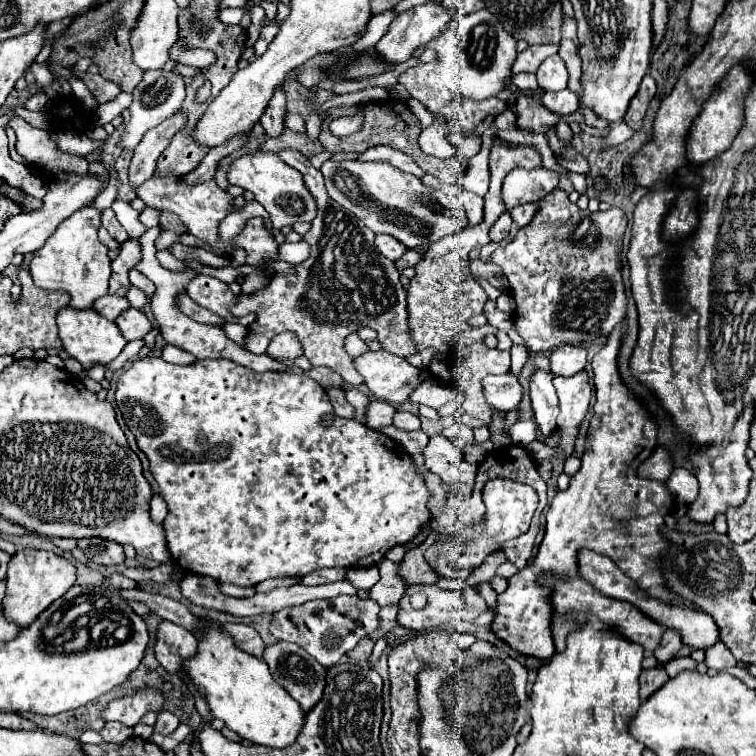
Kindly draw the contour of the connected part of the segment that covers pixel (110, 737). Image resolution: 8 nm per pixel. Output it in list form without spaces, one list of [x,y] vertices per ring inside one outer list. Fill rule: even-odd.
[[[108,722],[102,730],[100,730],[100,736],[106,740],[106,742],[126,742],[130,736],[132,736],[132,728],[128,726],[120,726],[116,722]]]

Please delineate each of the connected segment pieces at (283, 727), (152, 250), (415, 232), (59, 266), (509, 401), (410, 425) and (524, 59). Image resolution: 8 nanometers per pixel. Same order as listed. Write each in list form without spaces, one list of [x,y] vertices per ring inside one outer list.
[[[212,622],[210,634],[198,640],[198,654],[184,662],[184,672],[208,700],[214,718],[220,718],[240,738],[270,748],[286,748],[296,742],[306,712],[270,676],[264,660],[238,650],[232,638],[224,636]]]
[[[150,228],[150,230],[140,238],[142,260],[136,264],[136,270],[156,284],[156,294],[154,294],[150,306],[152,306],[152,312],[154,312],[156,322],[160,324],[160,334],[164,336],[164,340],[166,340],[168,344],[178,346],[178,348],[182,348],[182,350],[194,354],[196,358],[226,358],[226,360],[232,360],[232,362],[242,364],[242,366],[246,366],[246,368],[252,368],[252,370],[256,370],[256,372],[268,372],[268,370],[272,370],[272,372],[292,372],[292,374],[294,374],[294,372],[298,372],[298,374],[302,372],[300,368],[288,368],[288,366],[280,364],[278,360],[270,358],[268,354],[260,354],[260,356],[258,356],[258,354],[252,354],[252,352],[248,352],[246,348],[242,348],[242,346],[238,346],[236,342],[232,342],[232,340],[224,334],[222,328],[202,326],[202,324],[196,324],[196,322],[190,322],[190,318],[186,318],[182,312],[178,312],[178,310],[174,308],[174,294],[178,294],[180,290],[184,290],[184,288],[188,286],[188,282],[194,280],[200,272],[194,270],[194,268],[186,268],[186,270],[182,270],[182,272],[174,272],[174,270],[162,268],[160,262],[156,260],[156,246],[154,246],[156,234],[160,234],[158,228]]]
[[[326,160],[320,168],[326,180],[326,190],[332,200],[360,218],[374,234],[398,238],[406,248],[428,246],[466,226],[466,214],[452,202],[444,200],[442,192],[428,188],[420,178],[392,168],[390,162],[360,162],[360,160]]]
[[[86,206],[72,216],[68,216],[54,234],[46,240],[46,244],[34,252],[30,262],[30,274],[38,288],[42,290],[62,290],[70,294],[70,308],[88,310],[96,298],[108,294],[108,278],[110,278],[110,256],[108,248],[98,240],[100,212],[92,206]]]
[[[512,372],[498,374],[498,376],[486,376],[484,382],[484,396],[486,400],[498,408],[498,410],[512,410],[522,400],[522,386],[518,382],[518,376]]]
[[[396,412],[394,426],[404,428],[404,430],[416,430],[416,428],[420,428],[420,418],[410,412]]]
[[[544,44],[544,46],[528,46],[524,52],[518,54],[512,72],[536,72],[544,58],[558,54],[558,44]]]

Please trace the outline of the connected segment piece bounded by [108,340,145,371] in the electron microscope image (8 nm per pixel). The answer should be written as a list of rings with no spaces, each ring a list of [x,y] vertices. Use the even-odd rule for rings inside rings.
[[[135,340],[129,342],[125,349],[115,358],[110,364],[108,364],[109,369],[116,371],[124,366],[124,364],[132,357],[136,356],[140,349],[145,345],[143,340]]]

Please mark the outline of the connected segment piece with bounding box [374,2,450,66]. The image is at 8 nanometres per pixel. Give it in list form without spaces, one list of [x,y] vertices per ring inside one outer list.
[[[426,2],[422,6],[414,6],[412,10],[398,14],[390,22],[388,32],[380,38],[380,42],[374,46],[374,50],[376,50],[378,58],[382,58],[386,64],[394,64],[394,66],[396,64],[402,64],[402,62],[406,62],[414,54],[414,50],[418,46],[424,46],[430,40],[434,40],[446,28],[448,22],[450,22],[450,14],[448,14],[448,10],[442,4]]]

